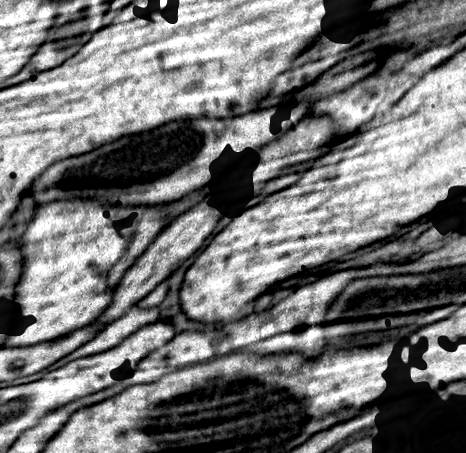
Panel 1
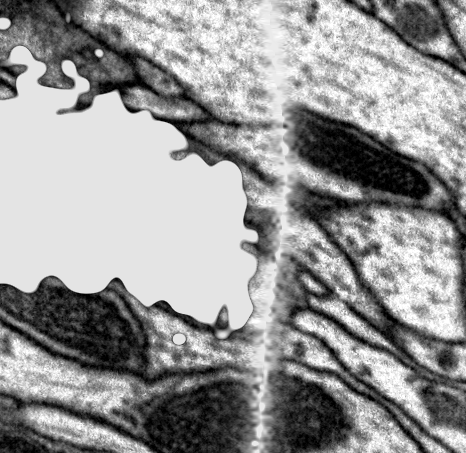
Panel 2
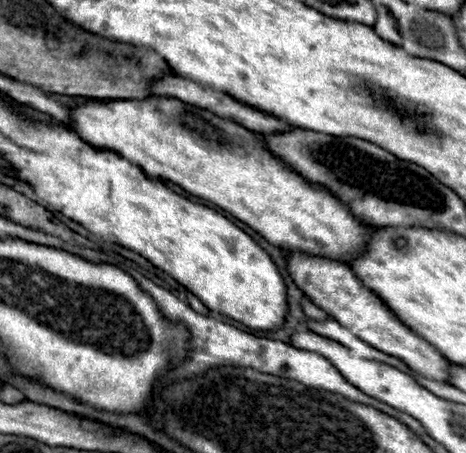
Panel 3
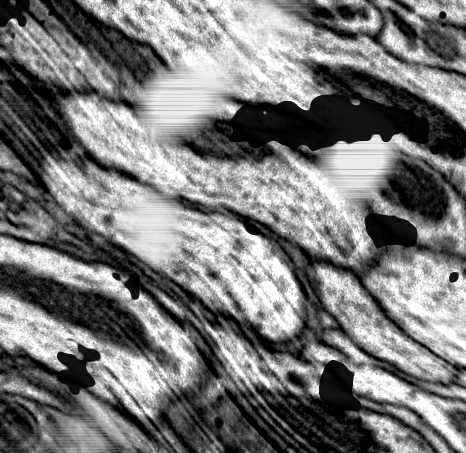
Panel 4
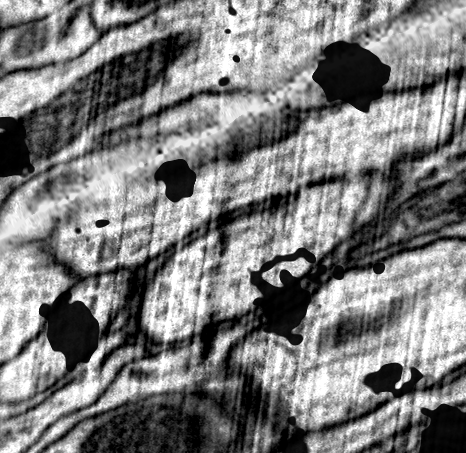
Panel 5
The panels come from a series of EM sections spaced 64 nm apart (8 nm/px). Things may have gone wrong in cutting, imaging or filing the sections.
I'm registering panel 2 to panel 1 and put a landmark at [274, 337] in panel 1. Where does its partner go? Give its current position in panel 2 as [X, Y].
[186, 351]

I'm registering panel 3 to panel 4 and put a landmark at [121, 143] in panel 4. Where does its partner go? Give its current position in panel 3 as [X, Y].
[113, 131]

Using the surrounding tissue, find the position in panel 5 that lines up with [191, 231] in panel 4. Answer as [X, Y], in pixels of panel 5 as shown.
[266, 234]

